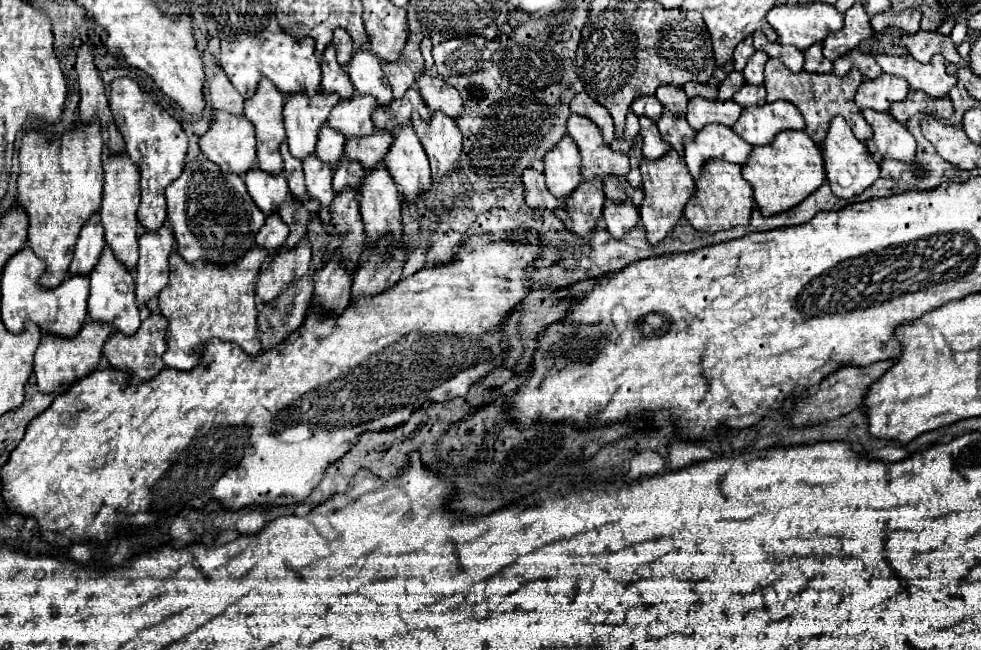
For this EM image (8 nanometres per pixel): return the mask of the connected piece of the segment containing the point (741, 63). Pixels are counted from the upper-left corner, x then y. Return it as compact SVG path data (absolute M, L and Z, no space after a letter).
M752 37L744 39L744 41L736 47L736 51L734 51L734 69L736 69L736 71L744 71L746 63L748 63L748 59L752 57L754 51L756 51L756 49L754 49L754 45L752 45Z

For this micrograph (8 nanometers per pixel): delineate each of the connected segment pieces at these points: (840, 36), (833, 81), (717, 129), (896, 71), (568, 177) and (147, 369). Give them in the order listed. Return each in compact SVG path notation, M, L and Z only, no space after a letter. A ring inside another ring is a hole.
M854 3L844 13L842 31L832 33L828 35L828 39L824 39L824 57L830 61L836 61L838 57L856 49L862 41L870 39L872 35L874 31L870 27L870 17L866 15L864 7L860 7L860 3Z
M768 59L768 63L766 63L766 81L764 81L766 101L774 103L774 101L782 99L782 101L790 101L792 105L796 105L806 121L806 133L818 145L824 143L830 121L838 115L846 119L846 123L850 125L856 139L868 141L872 137L872 129L868 127L860 109L854 103L854 95L860 85L862 85L862 75L858 69L852 69L846 77L836 77L834 73L828 73L828 75L814 75L814 73L806 73L806 71L792 73L778 59Z
M718 123L698 131L694 141L684 141L684 159L694 181L700 179L702 169L710 159L744 165L750 159L750 153L752 145L744 143L730 127L720 127Z
M876 55L876 61L884 73L906 79L910 89L924 91L930 97L946 97L958 81L954 75L946 73L946 59L942 55L934 55L930 63L892 55Z
M568 135L544 157L544 175L550 193L562 201L582 183L578 147Z
M148 315L148 319L142 321L140 329L136 335L126 337L126 335L110 335L108 345L104 345L104 355L110 361L112 367L124 371L132 383L140 385L148 379L154 379L162 369L162 355L168 349L168 339L166 339L166 331L168 331L168 321L162 315Z

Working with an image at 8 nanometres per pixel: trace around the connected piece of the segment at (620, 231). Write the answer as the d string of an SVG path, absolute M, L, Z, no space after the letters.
M606 201L604 207L604 221L608 225L608 231L614 239L622 239L630 229L634 229L640 221L640 213L632 203L620 203L614 205L612 201Z

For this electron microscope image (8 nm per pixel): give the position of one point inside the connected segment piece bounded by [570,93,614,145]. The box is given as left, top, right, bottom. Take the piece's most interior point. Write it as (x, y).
(582, 104)

